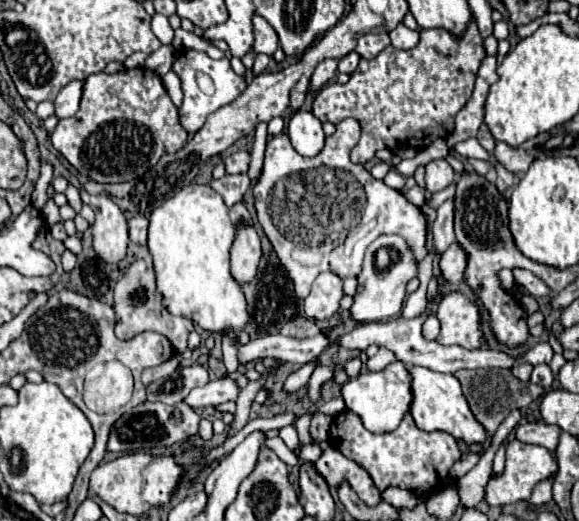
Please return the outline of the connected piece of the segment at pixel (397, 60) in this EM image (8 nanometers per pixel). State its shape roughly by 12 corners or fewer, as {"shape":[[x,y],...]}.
{"shape":[[420,30],[412,50],[360,60],[312,112],[362,126],[350,160],[428,148],[454,130],[484,60],[462,36]]}

